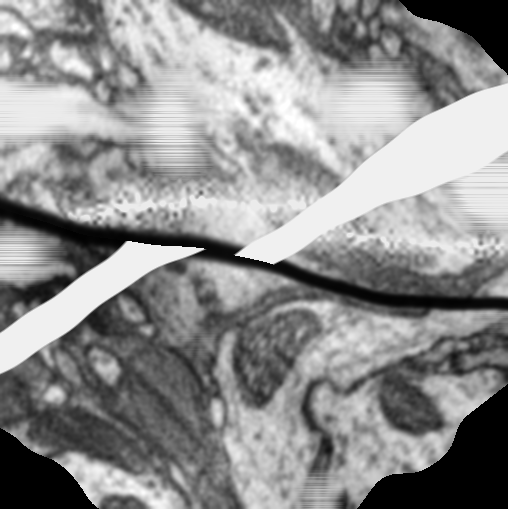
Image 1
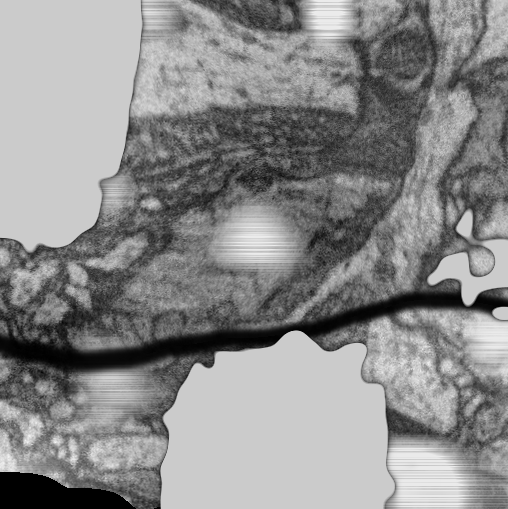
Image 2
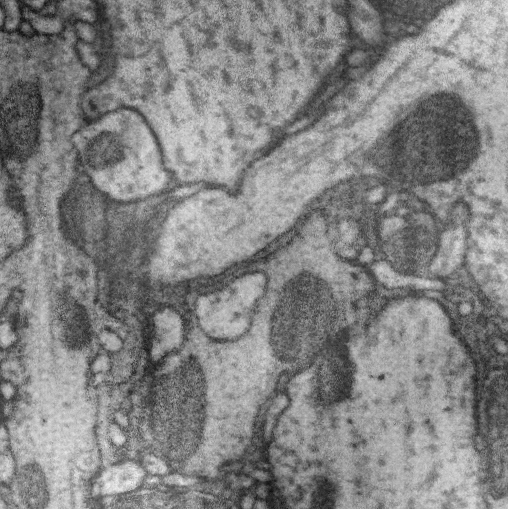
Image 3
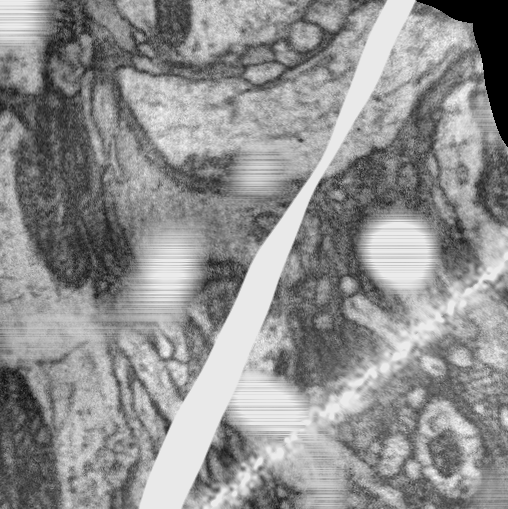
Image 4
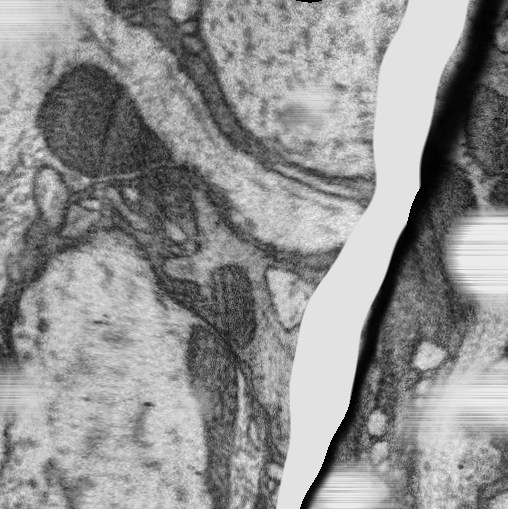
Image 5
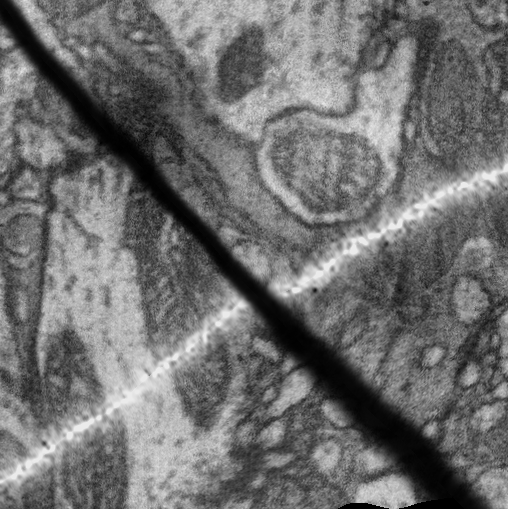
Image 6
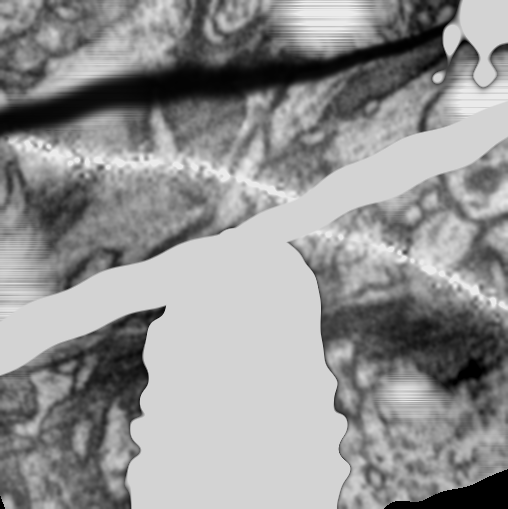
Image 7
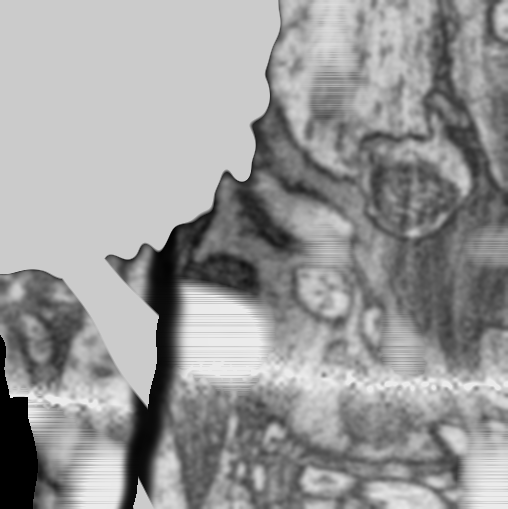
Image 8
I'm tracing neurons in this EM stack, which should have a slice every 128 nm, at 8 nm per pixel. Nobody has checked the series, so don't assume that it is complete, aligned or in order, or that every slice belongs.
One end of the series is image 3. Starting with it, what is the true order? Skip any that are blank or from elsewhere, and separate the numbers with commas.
3, 5, 8, 6, 2, 1, 4, 7

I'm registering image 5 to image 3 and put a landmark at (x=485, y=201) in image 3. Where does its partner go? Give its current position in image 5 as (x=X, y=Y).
(x=25, y=182)

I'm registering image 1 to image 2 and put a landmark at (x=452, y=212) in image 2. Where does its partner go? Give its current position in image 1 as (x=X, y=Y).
(x=446, y=345)

